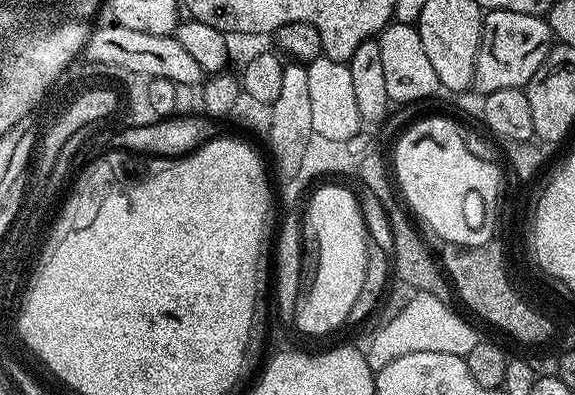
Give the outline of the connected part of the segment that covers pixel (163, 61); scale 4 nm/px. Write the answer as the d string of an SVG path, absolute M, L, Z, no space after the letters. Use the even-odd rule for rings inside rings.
M119 25L111 26L100 28L97 26L93 30L82 54L85 60L88 58L92 63L101 63L105 69L113 67L128 69L133 77L144 75L145 80L165 79L184 89L194 86L195 83L200 85L205 82L206 74L202 65L194 61L193 55L179 43L175 34L138 33L138 29L126 29Z

